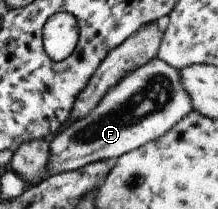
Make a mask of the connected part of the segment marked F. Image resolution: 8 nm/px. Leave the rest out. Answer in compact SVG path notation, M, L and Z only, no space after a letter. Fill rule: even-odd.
M152 58L146 64L128 73L118 84L109 88L97 107L93 108L93 111L82 120L73 121L65 130L48 139L48 176L75 171L90 163L112 162L119 155L126 154L128 151L161 137L176 126L192 109L191 100L185 88L182 88L180 72L161 60Z

